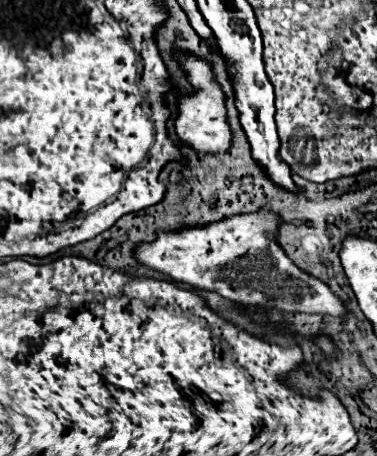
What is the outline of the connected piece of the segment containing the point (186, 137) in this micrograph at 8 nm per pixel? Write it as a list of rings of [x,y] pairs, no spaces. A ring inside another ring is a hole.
[[[176,51],[176,57],[180,59],[184,71],[188,73],[190,83],[198,89],[196,95],[192,97],[184,97],[180,101],[180,113],[178,113],[178,121],[174,125],[178,137],[188,143],[190,147],[194,147],[198,153],[224,153],[230,147],[230,127],[226,123],[226,107],[224,107],[224,93],[220,89],[220,85],[214,81],[214,73],[210,63],[198,59],[198,57],[190,57],[186,53]],[[182,55],[182,57],[178,57]]]

